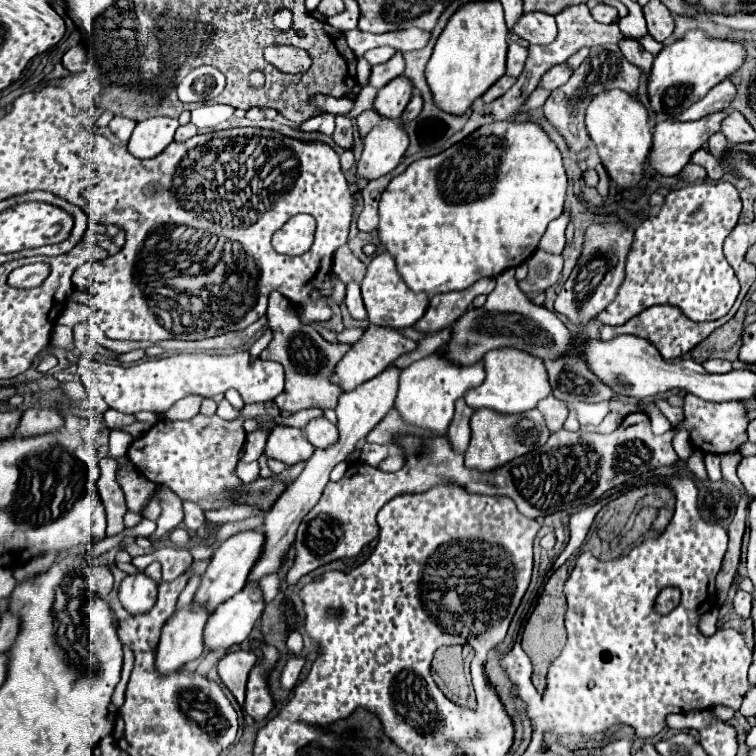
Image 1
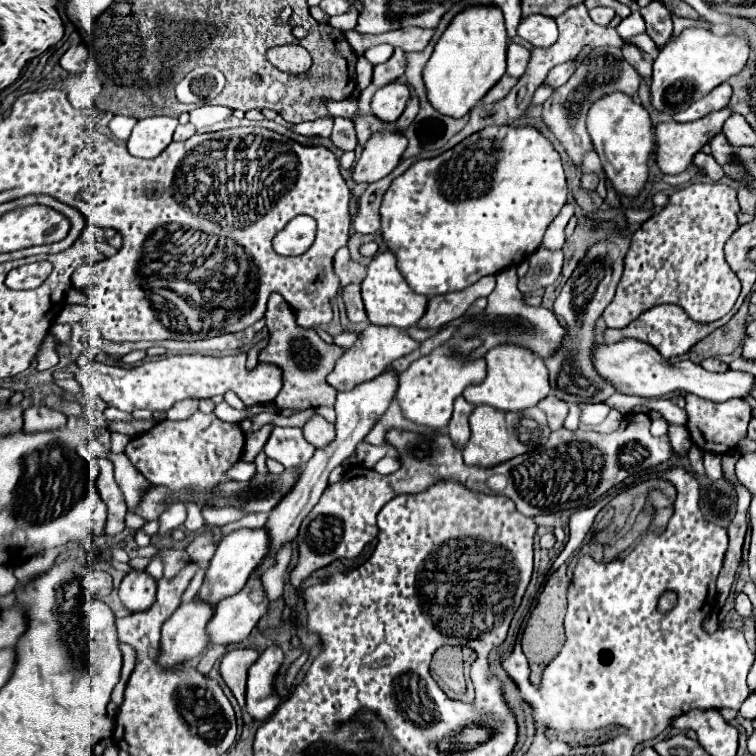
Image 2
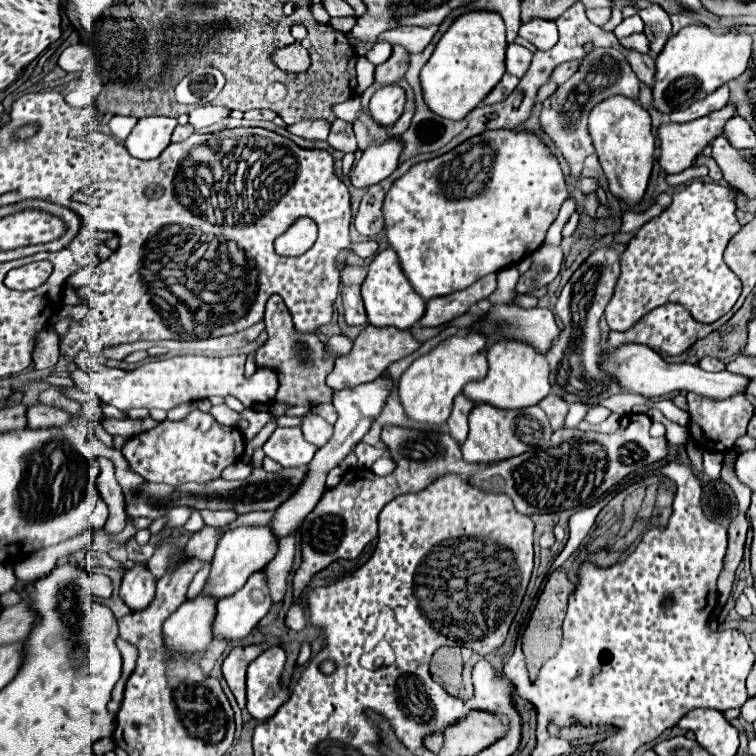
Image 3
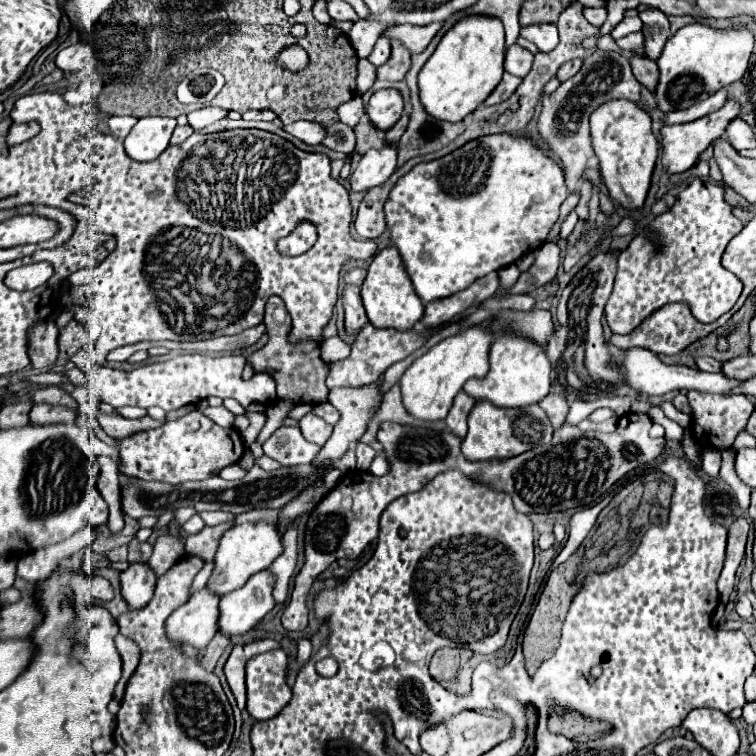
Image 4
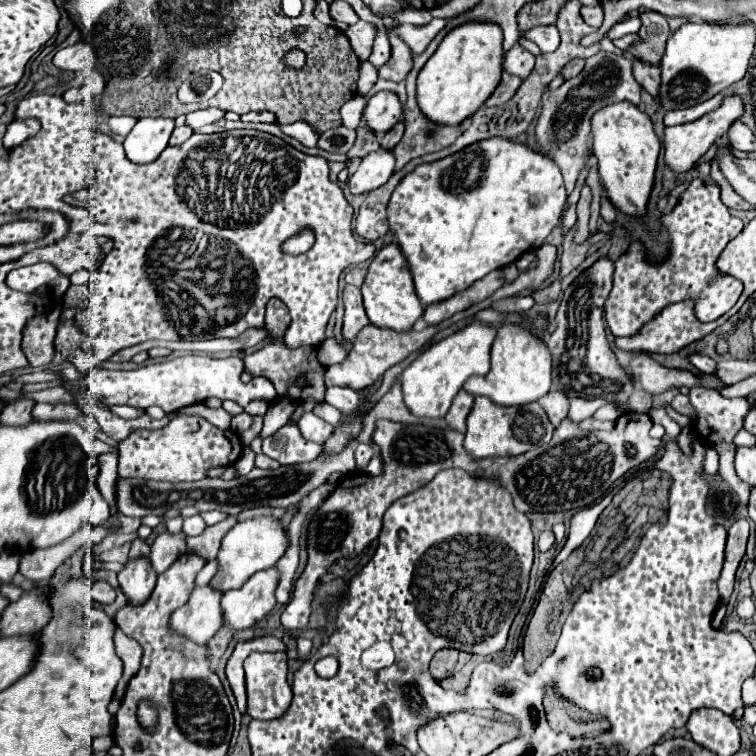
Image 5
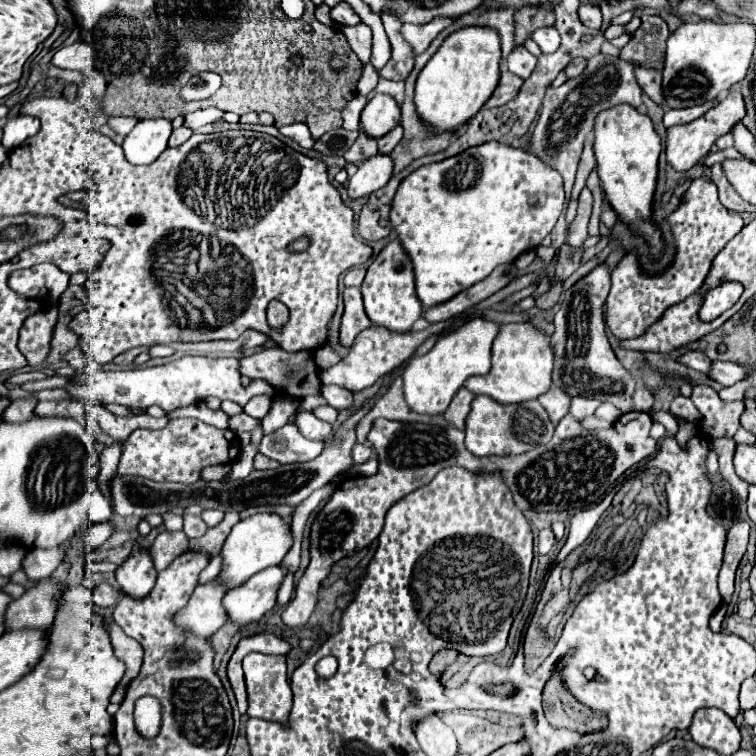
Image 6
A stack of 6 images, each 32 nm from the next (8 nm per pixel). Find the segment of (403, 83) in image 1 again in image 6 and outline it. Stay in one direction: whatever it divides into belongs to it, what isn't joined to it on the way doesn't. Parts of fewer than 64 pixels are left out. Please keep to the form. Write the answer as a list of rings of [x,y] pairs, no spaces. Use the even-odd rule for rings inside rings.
[[[376,94],[362,110],[360,122],[368,136],[380,138],[400,122],[400,104],[388,94]]]

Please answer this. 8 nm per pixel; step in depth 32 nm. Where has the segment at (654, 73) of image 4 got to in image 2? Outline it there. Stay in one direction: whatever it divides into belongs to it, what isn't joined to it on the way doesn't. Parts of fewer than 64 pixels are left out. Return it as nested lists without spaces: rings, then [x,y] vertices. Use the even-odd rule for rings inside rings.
[[[628,42],[622,44],[622,54],[624,54],[624,58],[626,58],[626,60],[640,72],[642,78],[650,80],[650,74],[652,74],[652,62],[654,62],[650,54],[644,54],[640,48],[636,48],[634,44],[628,44]]]

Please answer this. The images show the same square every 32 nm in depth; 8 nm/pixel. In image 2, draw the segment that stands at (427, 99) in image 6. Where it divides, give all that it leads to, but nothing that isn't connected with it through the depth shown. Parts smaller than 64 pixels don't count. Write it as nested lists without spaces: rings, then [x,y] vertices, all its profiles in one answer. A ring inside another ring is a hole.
[[[466,6],[458,12],[440,40],[424,68],[424,82],[430,104],[444,116],[462,118],[506,72],[508,34],[500,8]]]

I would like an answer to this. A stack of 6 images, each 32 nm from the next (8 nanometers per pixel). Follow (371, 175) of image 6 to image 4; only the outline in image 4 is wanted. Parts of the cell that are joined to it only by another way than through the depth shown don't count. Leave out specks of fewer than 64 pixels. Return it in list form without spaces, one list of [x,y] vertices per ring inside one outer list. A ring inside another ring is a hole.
[[[386,144],[378,150],[370,148],[358,162],[358,168],[350,174],[352,190],[368,190],[386,182],[388,176],[396,170],[396,148],[396,144]]]

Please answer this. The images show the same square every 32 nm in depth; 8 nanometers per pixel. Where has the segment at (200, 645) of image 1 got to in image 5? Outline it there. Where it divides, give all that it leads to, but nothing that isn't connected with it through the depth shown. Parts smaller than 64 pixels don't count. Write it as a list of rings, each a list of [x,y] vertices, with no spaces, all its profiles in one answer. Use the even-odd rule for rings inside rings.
[[[210,586],[194,588],[190,600],[170,616],[170,630],[194,644],[208,644],[222,626],[220,598]]]

